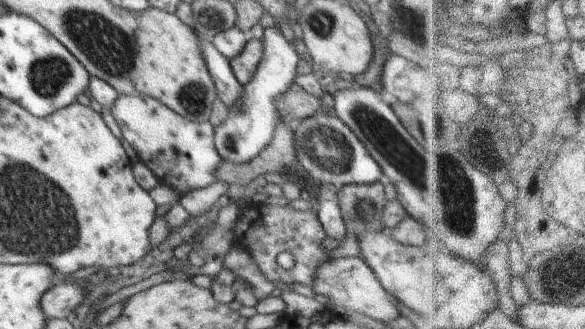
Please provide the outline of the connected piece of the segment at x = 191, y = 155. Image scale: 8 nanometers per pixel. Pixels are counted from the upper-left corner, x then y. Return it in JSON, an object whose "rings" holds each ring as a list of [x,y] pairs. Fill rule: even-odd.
{"rings":[[[119,95],[110,109],[123,138],[160,183],[177,190],[180,196],[201,189],[217,180],[214,174],[222,159],[214,144],[214,127],[210,122],[192,122],[159,100],[142,95]]]}

